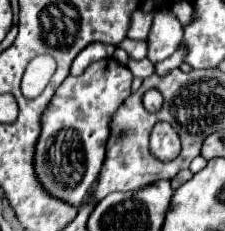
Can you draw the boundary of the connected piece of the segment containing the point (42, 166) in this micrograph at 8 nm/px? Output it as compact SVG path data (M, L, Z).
M113 58L93 62L83 76L67 76L43 110L39 144L35 144L35 176L57 200L75 208L85 200L105 158L111 116L131 94L131 80L131 70Z

